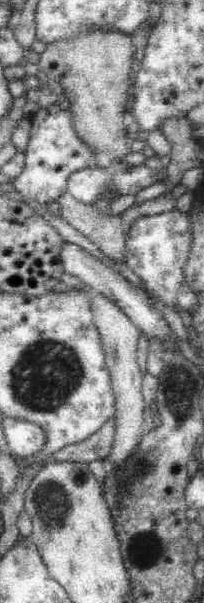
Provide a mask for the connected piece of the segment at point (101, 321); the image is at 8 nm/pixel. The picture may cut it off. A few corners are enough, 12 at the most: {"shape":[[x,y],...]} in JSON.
{"shape":[[92,293],[117,432],[109,467],[144,435],[139,329],[117,304]]}

